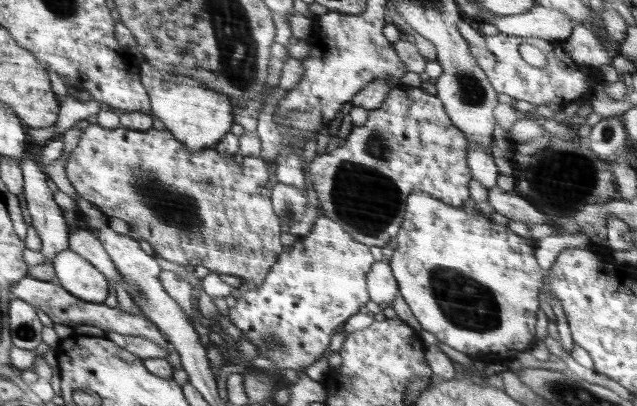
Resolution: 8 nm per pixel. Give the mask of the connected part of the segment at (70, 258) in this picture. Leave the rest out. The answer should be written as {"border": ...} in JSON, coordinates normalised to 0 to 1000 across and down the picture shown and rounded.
{"border":[[[113,611],[100,618],[86,640],[93,697],[118,729],[133,741],[163,746],[171,722],[162,667]]]}

